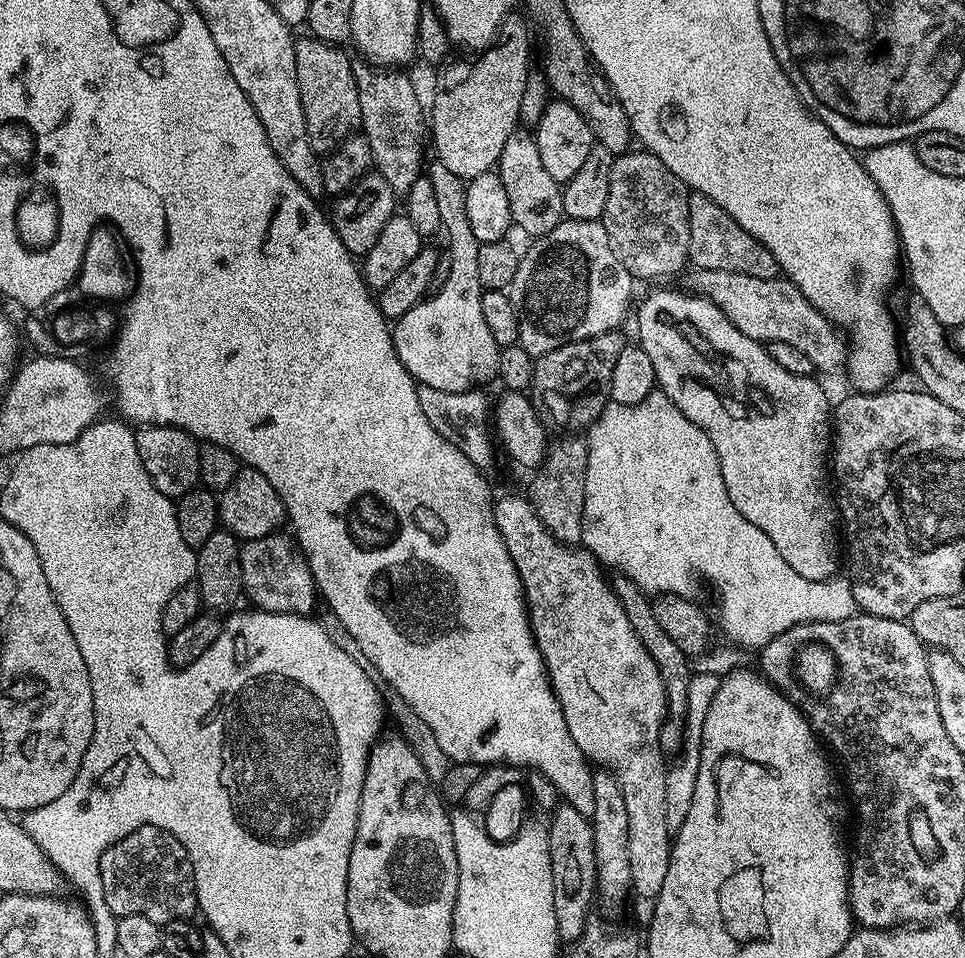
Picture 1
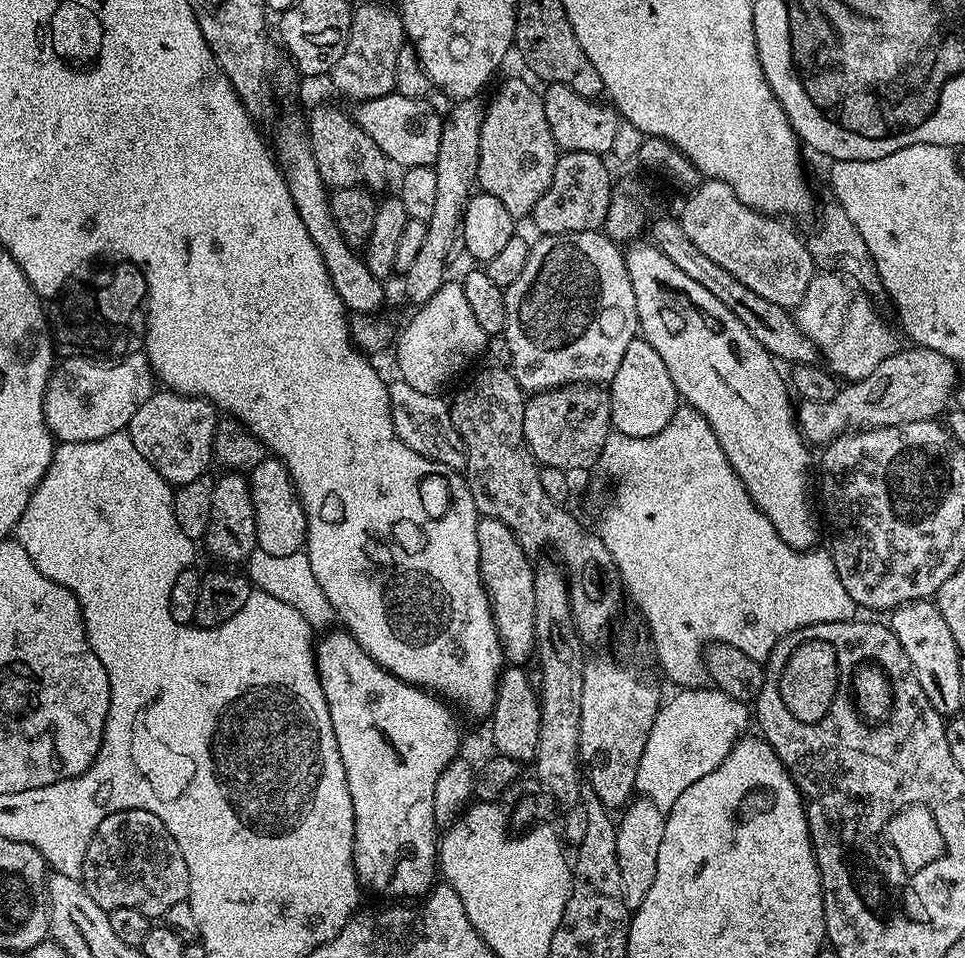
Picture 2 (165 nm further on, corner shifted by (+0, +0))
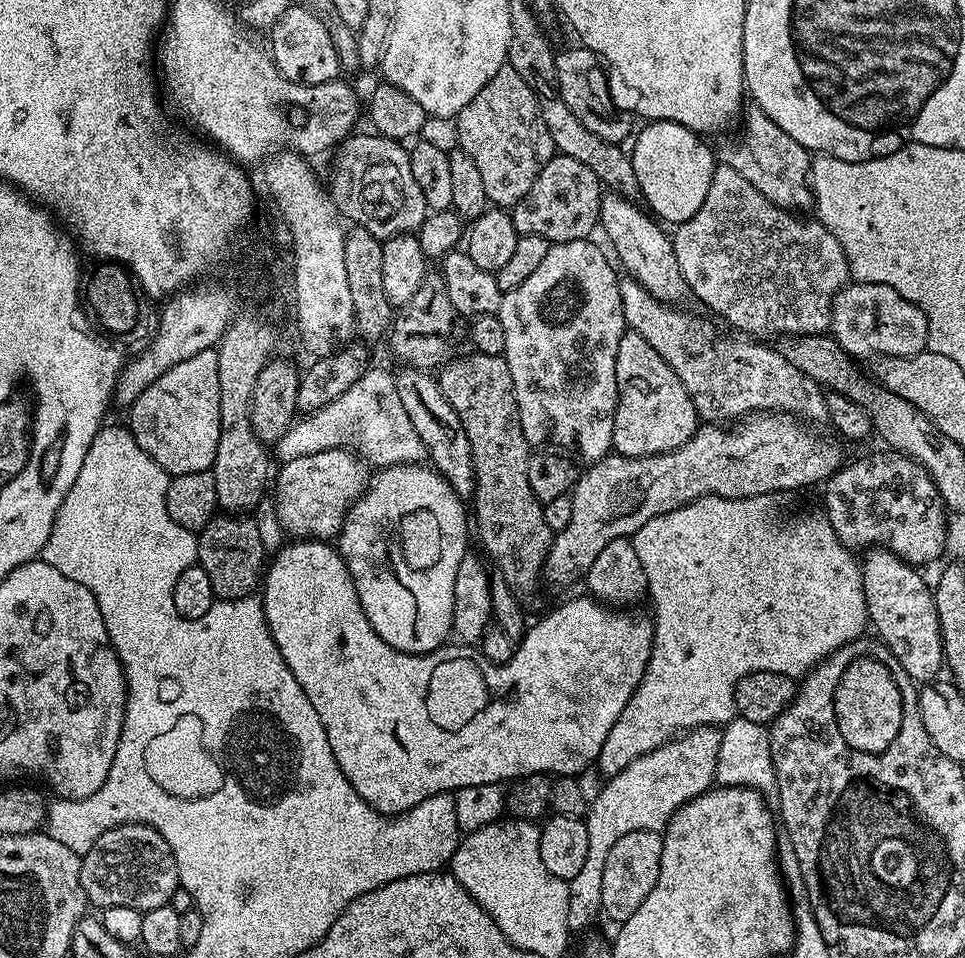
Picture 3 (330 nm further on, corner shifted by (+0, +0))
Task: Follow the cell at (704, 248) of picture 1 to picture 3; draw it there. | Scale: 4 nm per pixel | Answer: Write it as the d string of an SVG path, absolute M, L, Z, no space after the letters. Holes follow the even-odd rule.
M720 164L712 171L710 178L710 190L706 190L706 199L702 201L702 206L698 206L698 214L686 222L675 225L671 233L672 245L674 246L674 258L678 258L678 270L682 270L682 278L687 291L692 292L709 308L712 312L717 312L724 320L729 320L736 328L741 328L741 333L752 338L768 338L764 336L780 336L779 338L791 338L793 336L818 336L827 333L832 326L832 303L834 298L840 293L841 288L849 283L850 273L848 270L848 259L834 234L826 230L826 226L815 218L809 220L799 220L799 215L787 212L785 208L779 208L770 198L758 194L750 182L738 170L730 166Z

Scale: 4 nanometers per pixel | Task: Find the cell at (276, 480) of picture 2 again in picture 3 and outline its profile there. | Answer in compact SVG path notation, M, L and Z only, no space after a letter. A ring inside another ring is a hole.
M347 447L306 454L280 464L278 470L280 473L274 476L278 522L282 532L296 540L335 541L344 528L348 511L367 488L370 479L365 461Z

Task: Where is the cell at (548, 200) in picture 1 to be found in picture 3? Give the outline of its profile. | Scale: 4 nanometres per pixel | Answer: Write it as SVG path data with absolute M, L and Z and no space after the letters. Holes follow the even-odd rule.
M507 62L454 117L455 124L456 140L460 143L457 144L459 151L470 154L470 158L474 158L474 166L478 166L478 175L482 177L482 187L486 189L489 205L501 210L511 210L516 207L517 202L526 198L530 186L534 186L534 178L542 174L546 162L550 162L554 155L550 130L546 130L546 122L542 122L542 114L538 110L534 90L530 90L530 86L522 82L518 70L514 70Z

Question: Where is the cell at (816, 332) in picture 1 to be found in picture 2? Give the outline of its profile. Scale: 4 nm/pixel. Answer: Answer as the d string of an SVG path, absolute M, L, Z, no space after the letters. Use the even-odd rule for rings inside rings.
M817 274L800 305L794 309L796 324L814 342L817 353L824 356L827 367L841 381L851 382L866 378L876 367L900 351L902 341L896 332L880 317L873 297L867 296L840 274Z

